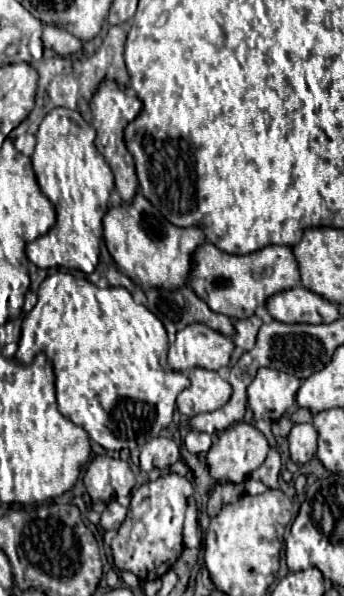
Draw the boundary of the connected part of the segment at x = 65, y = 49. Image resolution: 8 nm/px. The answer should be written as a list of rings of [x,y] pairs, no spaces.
[[[43,26],[43,46],[53,50],[59,56],[69,56],[77,50],[81,50],[81,40],[77,40],[73,34],[69,34],[67,30],[61,30],[57,26]]]

